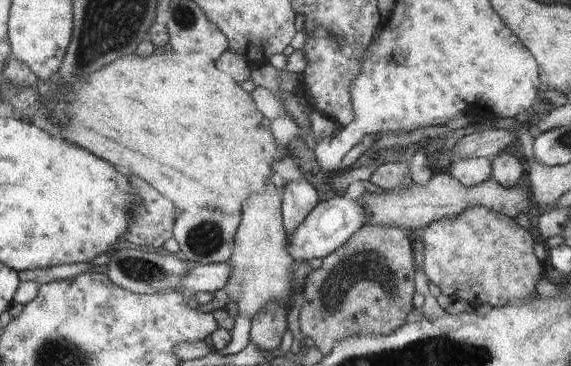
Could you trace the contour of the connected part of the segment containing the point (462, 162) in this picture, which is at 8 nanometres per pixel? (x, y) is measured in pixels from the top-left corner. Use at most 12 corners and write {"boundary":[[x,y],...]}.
{"boundary":[[482,157],[454,161],[448,173],[467,187],[492,178],[493,165]]}

